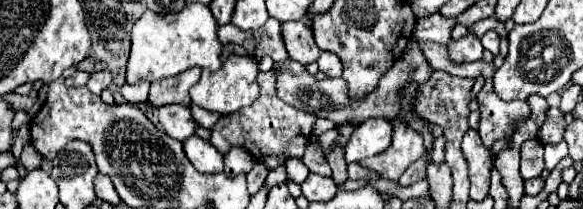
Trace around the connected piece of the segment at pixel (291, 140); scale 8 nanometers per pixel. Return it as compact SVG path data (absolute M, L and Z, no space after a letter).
M267 71L267 73L259 73L257 81L261 87L261 95L259 99L251 105L241 109L237 115L229 115L229 117L221 117L215 127L211 129L211 143L215 143L217 151L221 153L229 153L231 147L245 147L255 161L263 163L267 167L267 171L273 171L281 165L287 163L287 159L303 157L307 139L311 137L311 129L315 125L315 115L297 111L295 107L281 103L281 99L275 95L275 73Z

